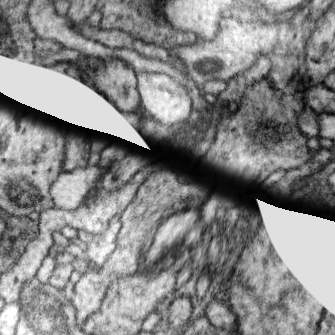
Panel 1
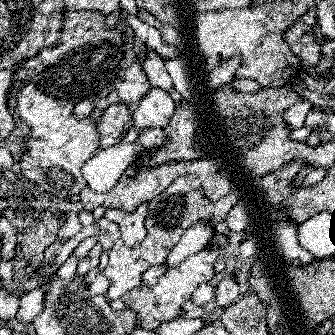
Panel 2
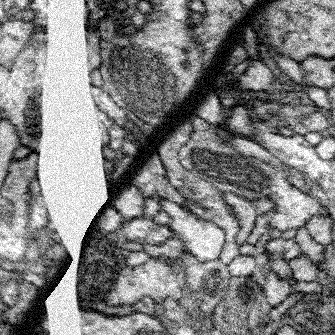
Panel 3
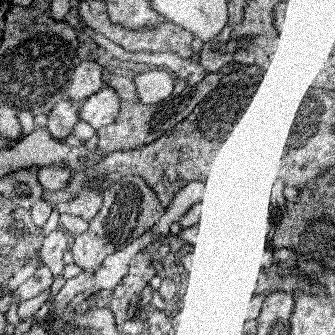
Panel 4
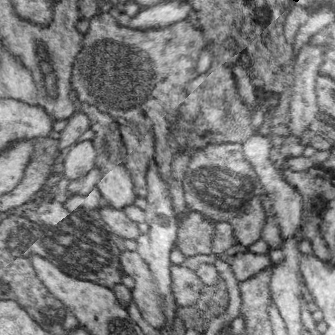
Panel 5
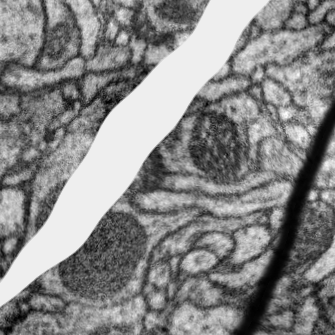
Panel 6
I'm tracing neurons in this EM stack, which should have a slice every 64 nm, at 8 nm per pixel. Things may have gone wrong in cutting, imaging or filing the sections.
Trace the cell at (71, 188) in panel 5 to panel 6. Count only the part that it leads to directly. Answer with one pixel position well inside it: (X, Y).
(220, 242)

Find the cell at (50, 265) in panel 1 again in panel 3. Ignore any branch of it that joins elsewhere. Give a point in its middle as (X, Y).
(303, 268)

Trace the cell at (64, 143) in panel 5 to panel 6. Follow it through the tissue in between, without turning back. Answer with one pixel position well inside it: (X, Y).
(158, 273)

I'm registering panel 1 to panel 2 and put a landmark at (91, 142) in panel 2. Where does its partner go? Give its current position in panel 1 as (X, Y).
(59, 161)

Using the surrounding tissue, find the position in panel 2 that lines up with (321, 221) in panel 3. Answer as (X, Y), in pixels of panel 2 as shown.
(112, 288)

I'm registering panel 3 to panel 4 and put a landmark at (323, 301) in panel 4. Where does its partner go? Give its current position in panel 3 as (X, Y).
(308, 22)

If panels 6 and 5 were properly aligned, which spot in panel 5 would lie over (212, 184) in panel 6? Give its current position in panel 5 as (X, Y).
(182, 166)

